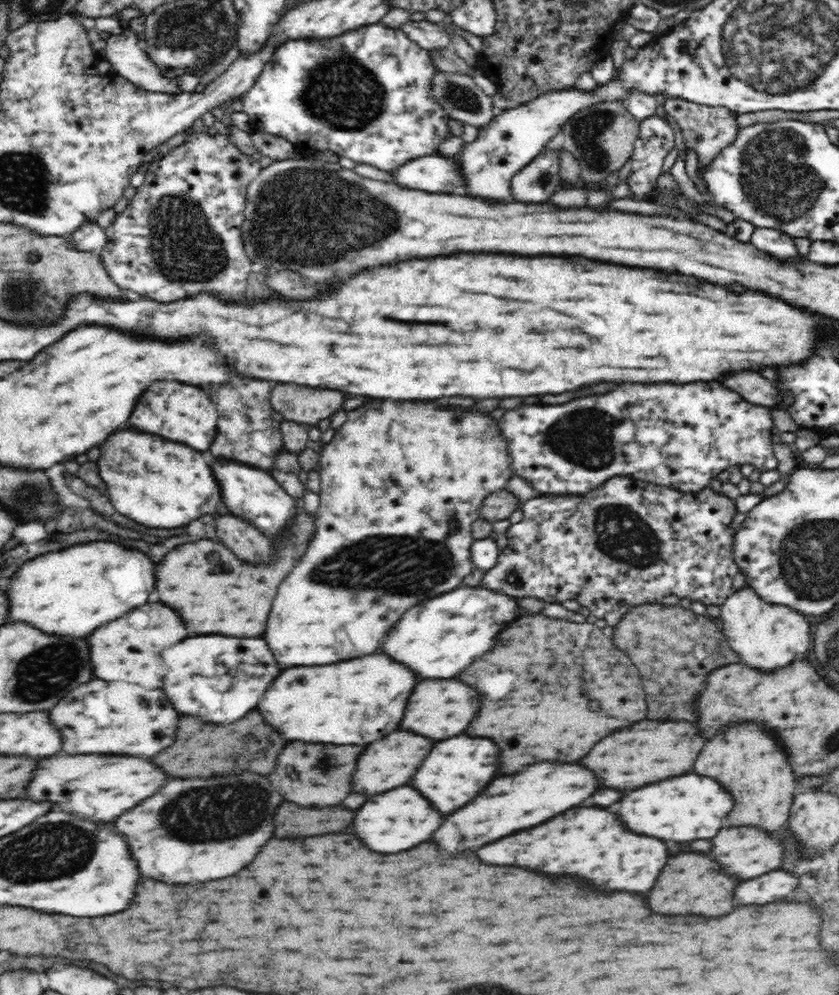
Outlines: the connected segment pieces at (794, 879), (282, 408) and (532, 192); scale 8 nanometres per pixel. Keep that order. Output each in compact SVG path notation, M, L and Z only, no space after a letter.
M776 870L770 874L764 874L760 878L742 882L736 890L736 898L742 904L768 904L784 900L796 890L800 877L796 873L786 870Z
M280 384L272 388L272 408L284 421L316 425L340 410L345 398L336 390L314 390L304 386Z
M547 147L535 160L532 160L510 182L514 196L522 202L542 202L559 190L563 183L560 179L559 147Z

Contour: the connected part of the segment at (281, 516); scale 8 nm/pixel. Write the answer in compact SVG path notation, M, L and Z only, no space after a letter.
M212 458L210 462L212 470L216 470L216 482L220 482L220 494L224 498L224 506L232 514L243 518L269 537L290 526L291 518L295 514L296 499L284 492L283 487L271 477L268 470L218 458Z

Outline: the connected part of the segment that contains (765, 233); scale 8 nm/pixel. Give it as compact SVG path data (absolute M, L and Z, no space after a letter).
M755 227L750 242L762 252L768 252L782 260L800 258L791 236L776 229Z

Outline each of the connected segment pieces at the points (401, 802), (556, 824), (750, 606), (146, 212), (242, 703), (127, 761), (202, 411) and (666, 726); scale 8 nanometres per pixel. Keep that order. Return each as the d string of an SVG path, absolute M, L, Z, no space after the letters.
M400 786L386 794L372 796L364 808L358 810L356 832L372 850L382 854L398 854L418 846L420 842L432 840L432 834L440 830L440 822L444 822L444 816L428 806L428 798L424 798L424 794L420 794L416 788Z
M574 808L532 830L522 830L480 848L478 858L486 864L518 864L546 874L582 876L608 890L646 892L652 890L656 878L660 878L660 870L664 870L664 862L668 862L668 848L658 838L624 830L624 822L616 818L616 812L604 808Z
M748 586L728 596L720 608L721 631L733 652L740 654L748 666L762 668L762 670L774 670L780 666L788 666L796 658L802 658L802 654L806 654L808 646L812 644L810 624L800 612L788 606L772 606L769 602L764 601L756 590Z
M204 130L186 138L172 154L162 158L160 168L156 174L152 172L152 178L145 174L145 181L150 186L143 184L135 188L134 202L130 201L126 210L104 229L107 243L97 253L110 279L124 290L138 292L140 296L158 302L172 302L202 290L218 292L228 300L240 300L246 294L248 274L252 272L252 262L246 256L242 240L247 190L262 169L260 161L252 158L252 178L246 178L250 176L250 158L234 148L228 135L208 135Z
M196 636L164 650L168 676L164 688L178 712L200 716L208 722L234 722L256 710L264 690L280 676L280 666L262 638Z
M54 756L42 762L42 768L28 792L30 800L56 802L62 810L72 812L80 818L114 822L116 818L120 818L120 814L126 814L128 810L132 810L132 806L144 802L144 798L152 798L152 794L156 794L156 790L160 790L164 782L168 782L168 774L152 760L140 756Z
M152 382L139 397L140 402L136 404L132 418L128 422L138 430L160 434L174 442L184 442L194 450L208 450L208 446L216 436L216 422L218 422L216 406L208 398L208 394L196 386L176 384L182 388L174 388L172 396L168 396L168 386L170 382Z
M642 720L632 728L624 728L598 742L584 758L584 764L600 776L604 786L618 790L638 790L640 786L692 772L700 750L704 750L704 744L706 738L700 734L700 730L696 730L696 724Z

